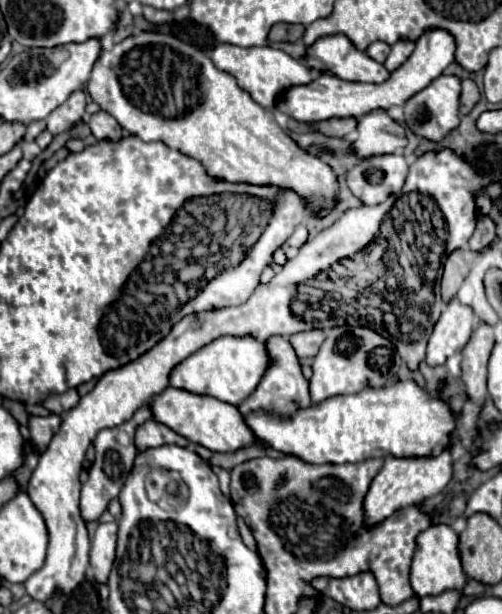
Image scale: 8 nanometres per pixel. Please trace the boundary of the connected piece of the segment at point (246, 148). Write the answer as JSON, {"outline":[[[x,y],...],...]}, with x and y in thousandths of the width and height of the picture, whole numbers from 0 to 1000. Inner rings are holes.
{"outline":[[[279,50],[231,70],[219,83],[203,83],[175,132],[179,158],[207,178],[175,191],[175,207],[191,226],[239,226],[243,210],[275,220],[283,230],[323,230],[343,243],[355,243],[394,262],[402,262],[414,282],[430,292],[466,298],[506,298],[506,301],[554,301],[566,308],[586,308],[606,321],[606,331],[633,353],[645,353],[665,334],[669,288],[641,259],[610,249],[594,239],[566,210],[550,200],[546,181],[514,171],[502,158],[470,138],[458,119],[430,112],[430,106],[390,77],[363,70],[359,64],[311,50]],[[378,155],[378,178],[351,178],[351,164],[367,164]]]}

